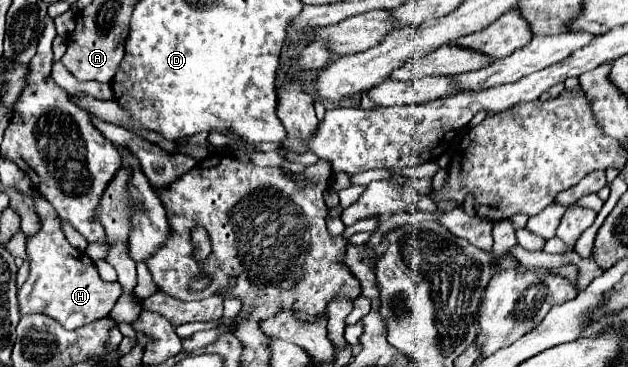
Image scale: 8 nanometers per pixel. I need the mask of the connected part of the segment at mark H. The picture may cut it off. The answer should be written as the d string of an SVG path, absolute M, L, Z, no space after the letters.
M34 197L34 207L40 217L40 231L28 235L26 239L30 275L18 289L20 313L46 313L66 329L80 329L88 323L108 317L122 295L122 285L118 281L102 281L94 263L84 253L80 255L80 251L66 241L60 217L56 215L52 203L48 203L44 197Z

